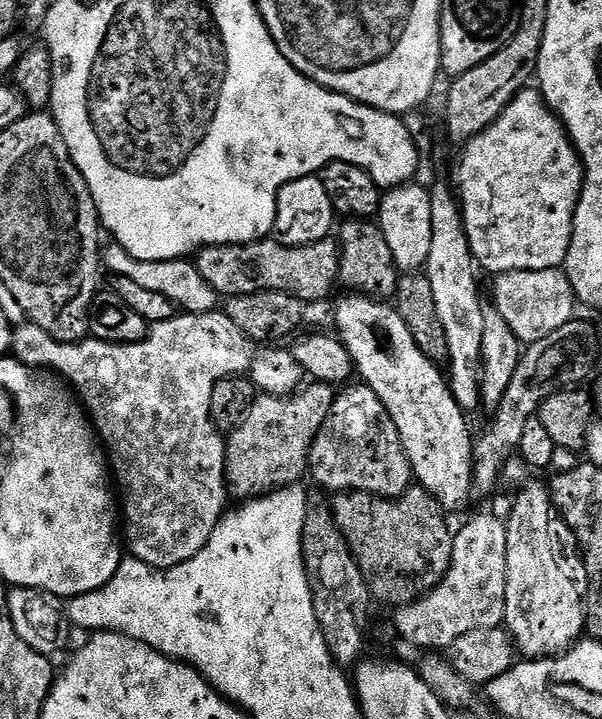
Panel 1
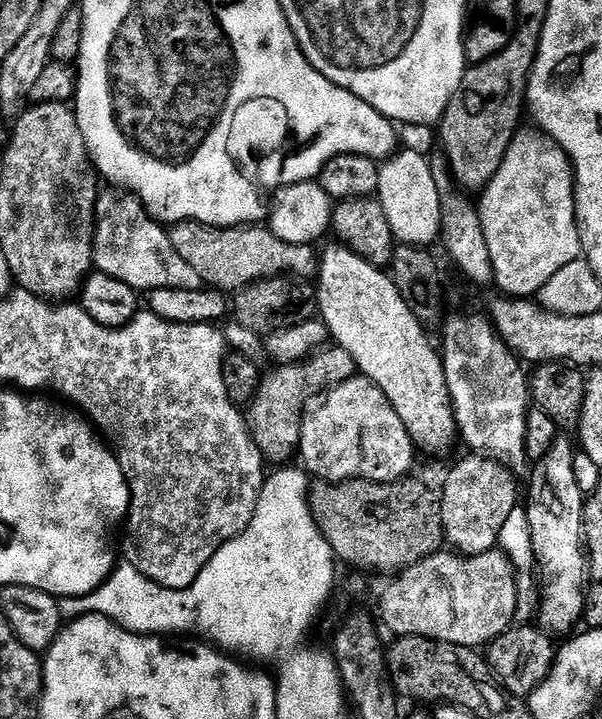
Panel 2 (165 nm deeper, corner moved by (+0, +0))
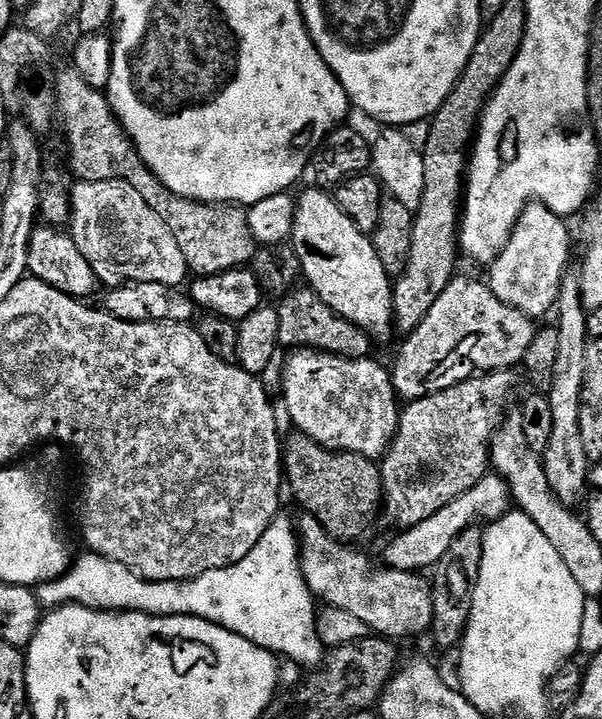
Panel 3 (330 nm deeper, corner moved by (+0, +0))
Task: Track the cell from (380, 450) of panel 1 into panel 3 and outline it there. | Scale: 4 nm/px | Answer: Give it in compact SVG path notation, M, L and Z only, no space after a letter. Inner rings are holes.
M301 348L287 357L284 366L282 397L288 407L288 416L297 433L308 436L331 452L362 454L367 460L379 461L388 453L392 439L400 428L401 401L387 367L375 364L375 359L351 360L335 356L333 352L320 352L316 348Z

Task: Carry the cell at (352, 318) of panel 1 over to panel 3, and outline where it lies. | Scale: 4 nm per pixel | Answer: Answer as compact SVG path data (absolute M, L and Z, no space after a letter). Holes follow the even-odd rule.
M315 186L309 188L309 192L302 193L296 200L296 218L290 241L292 247L296 249L298 258L302 262L302 270L304 271L303 279L306 281L307 287L311 288L313 292L316 292L318 298L322 298L322 302L326 302L326 306L330 306L330 310L334 310L342 318L354 322L354 326L361 328L367 336L372 337L373 341L380 342L380 340L386 339L388 335L393 335L394 332L394 321L392 318L392 289L394 284L386 270L383 269L382 261L375 252L373 237L369 233L358 230L358 226L354 226L354 222L350 222L350 218L346 218L346 214L338 206L335 195L329 194L327 191Z

